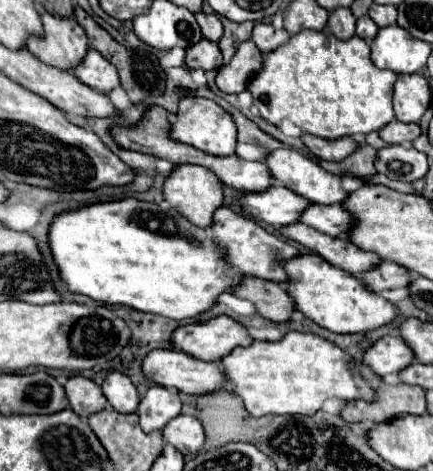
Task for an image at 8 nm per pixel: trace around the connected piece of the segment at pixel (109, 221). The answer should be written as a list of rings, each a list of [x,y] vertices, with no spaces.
[[[135,197],[63,211],[53,217],[47,239],[59,277],[71,293],[81,293],[109,305],[127,305],[137,311],[157,313],[177,321],[193,319],[211,309],[215,297],[229,291],[241,279],[239,273],[225,273],[223,251],[213,243],[209,229],[191,225],[175,209],[163,209],[163,205],[139,201]]]

